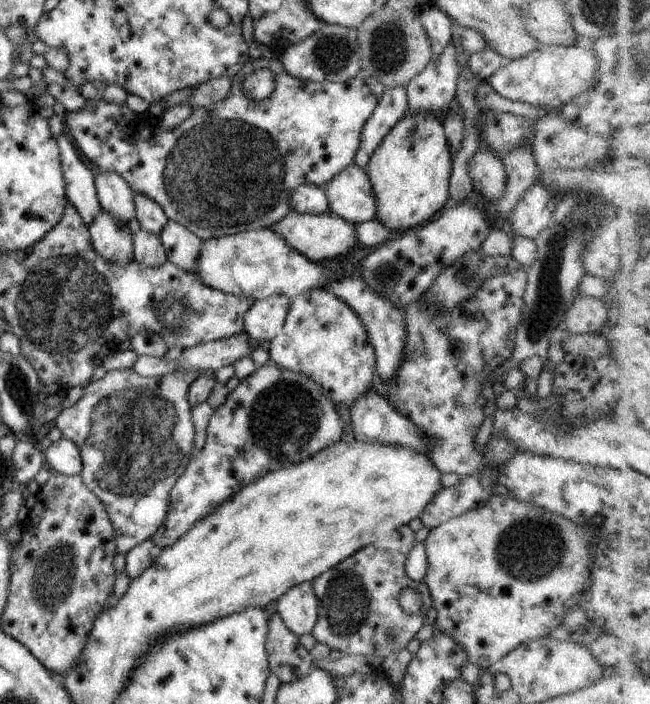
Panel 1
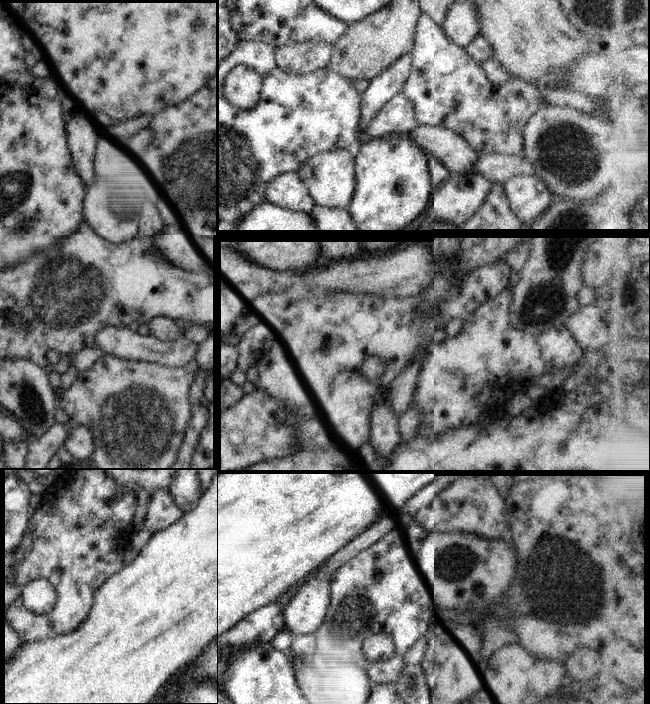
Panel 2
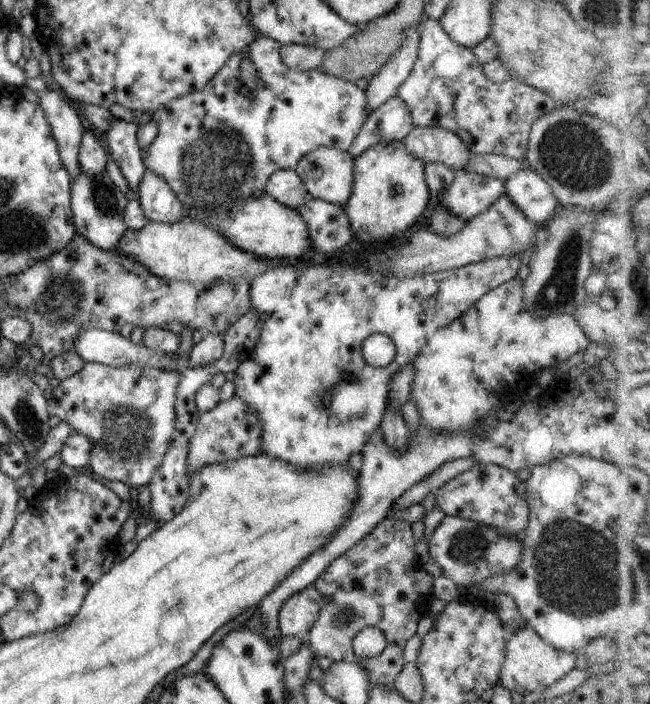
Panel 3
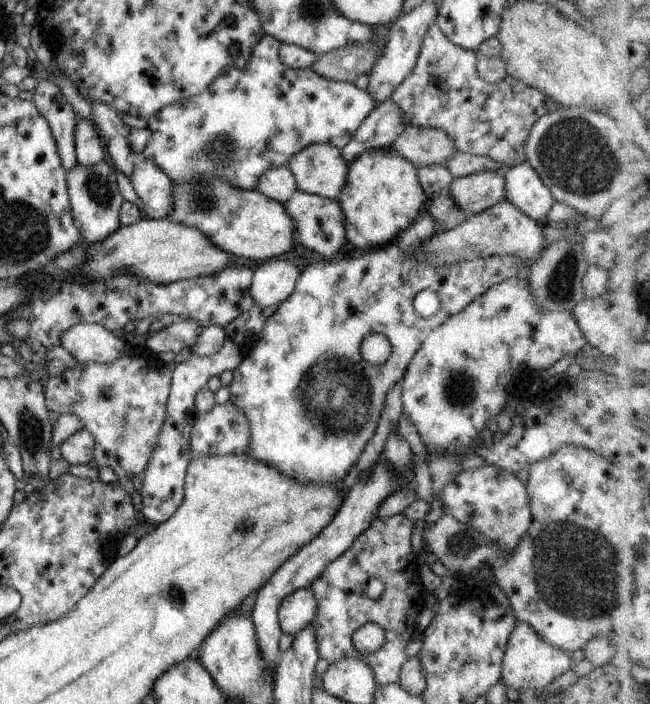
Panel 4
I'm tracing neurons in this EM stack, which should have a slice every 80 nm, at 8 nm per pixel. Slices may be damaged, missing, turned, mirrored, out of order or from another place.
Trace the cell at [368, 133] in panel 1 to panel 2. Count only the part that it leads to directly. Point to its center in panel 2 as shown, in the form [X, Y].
[383, 87]

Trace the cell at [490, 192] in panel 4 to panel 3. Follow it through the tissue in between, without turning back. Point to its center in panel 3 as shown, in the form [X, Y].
[469, 193]

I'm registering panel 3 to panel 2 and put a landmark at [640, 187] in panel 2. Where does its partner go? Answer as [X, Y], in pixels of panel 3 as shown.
[647, 189]

